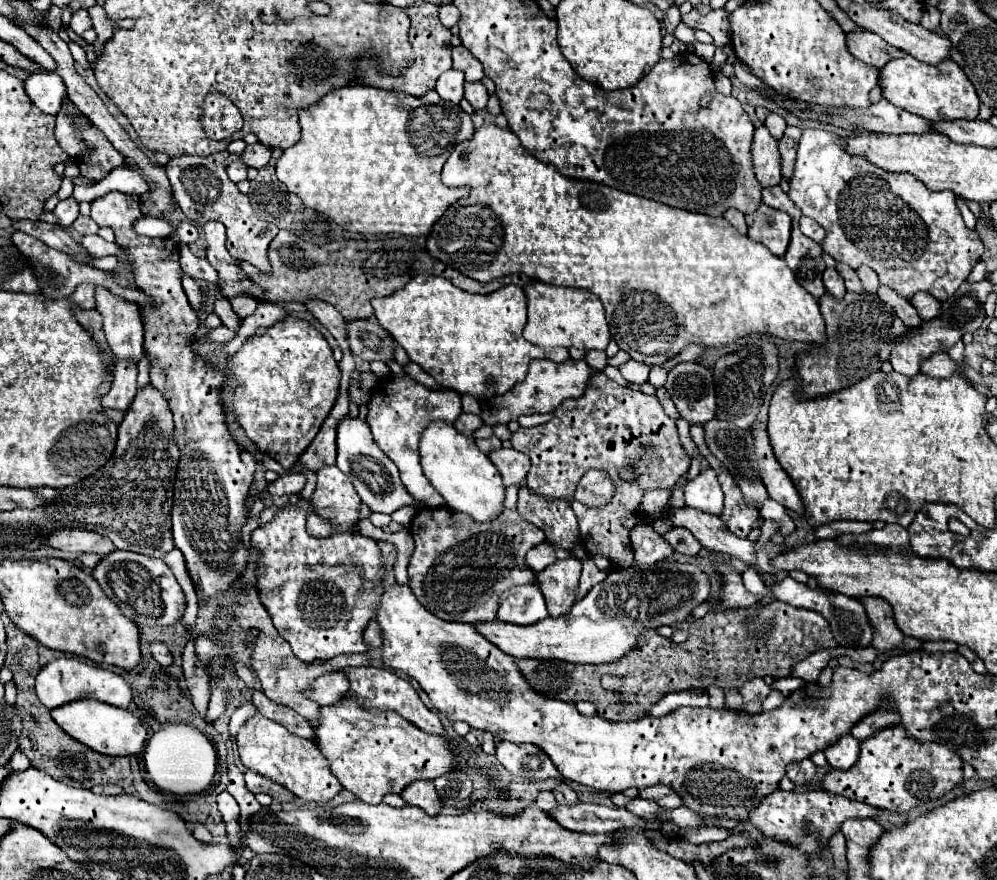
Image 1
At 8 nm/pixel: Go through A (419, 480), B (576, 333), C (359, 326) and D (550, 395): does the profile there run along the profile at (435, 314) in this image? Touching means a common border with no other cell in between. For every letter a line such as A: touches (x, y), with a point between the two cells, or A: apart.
A: touches (453, 390)
B: touches (525, 325)
C: touches (385, 330)
D: touches (526, 374)

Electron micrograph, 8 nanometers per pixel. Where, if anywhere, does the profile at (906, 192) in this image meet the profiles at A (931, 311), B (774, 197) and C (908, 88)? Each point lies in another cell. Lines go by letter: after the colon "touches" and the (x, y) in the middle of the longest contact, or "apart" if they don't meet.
A: touches (928, 293)
B: touches (794, 204)
C: apart

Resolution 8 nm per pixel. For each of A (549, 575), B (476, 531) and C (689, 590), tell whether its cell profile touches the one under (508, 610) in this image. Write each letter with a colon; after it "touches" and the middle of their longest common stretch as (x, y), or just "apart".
A: touches (543, 598)
B: touches (508, 590)
C: touches (521, 624)

